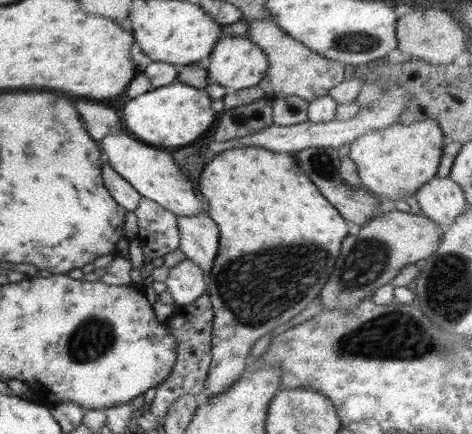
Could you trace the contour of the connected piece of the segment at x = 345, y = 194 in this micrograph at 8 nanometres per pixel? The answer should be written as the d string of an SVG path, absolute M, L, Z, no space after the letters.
M309 147L302 151L293 153L298 164L305 175L309 175L309 179L317 185L317 189L321 191L321 195L333 203L333 207L339 211L339 214L346 220L362 226L364 223L370 222L374 217L384 212L381 204L381 197L377 197L374 193L363 187L351 188L344 183L344 179L340 176L339 165L341 159L339 150L331 147Z

